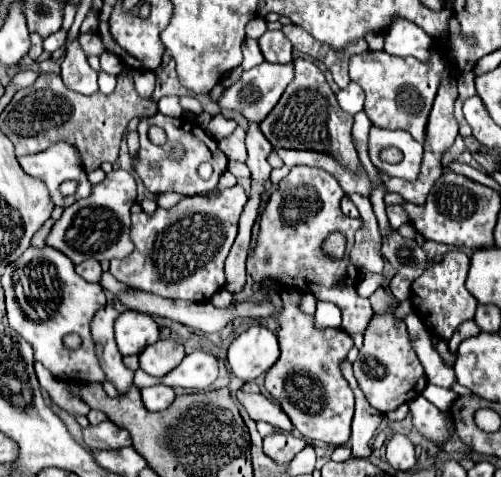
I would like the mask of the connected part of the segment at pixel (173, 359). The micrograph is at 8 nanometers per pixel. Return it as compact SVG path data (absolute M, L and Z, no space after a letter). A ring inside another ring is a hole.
M165 338L165 340L159 340L145 348L139 354L139 364L141 364L143 372L159 378L159 376L169 374L173 368L177 368L183 358L185 358L183 344Z

